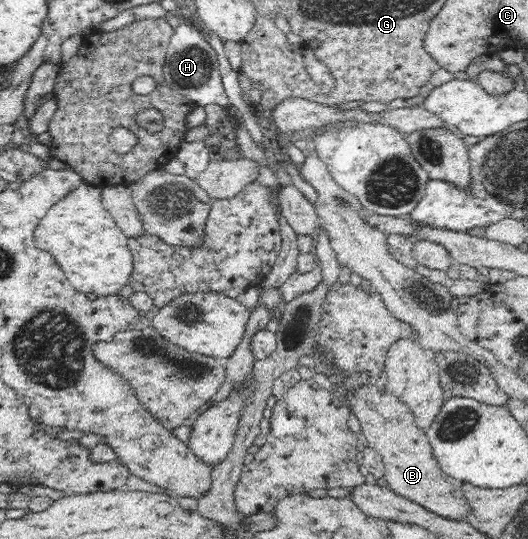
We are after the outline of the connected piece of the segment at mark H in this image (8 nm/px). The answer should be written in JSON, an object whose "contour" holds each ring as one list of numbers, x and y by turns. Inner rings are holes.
{"contour":[[190,23,179,24,170,37,170,45,166,53,166,63,163,68,165,83,177,94,188,97,197,106,229,104,217,63,216,52,211,48,207,38,198,27]]}

